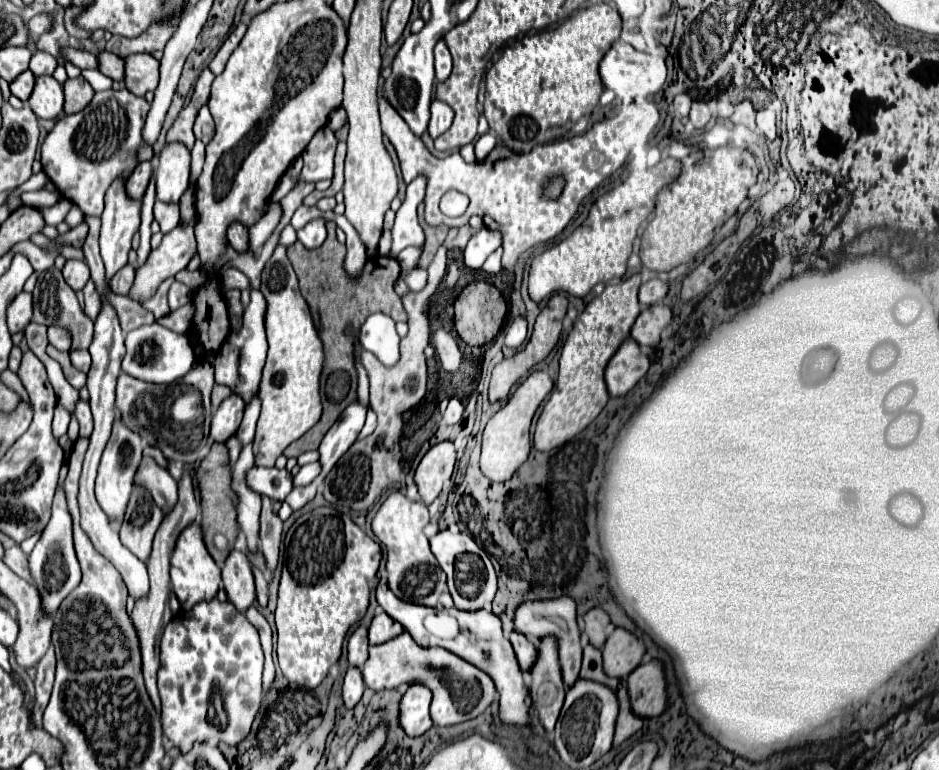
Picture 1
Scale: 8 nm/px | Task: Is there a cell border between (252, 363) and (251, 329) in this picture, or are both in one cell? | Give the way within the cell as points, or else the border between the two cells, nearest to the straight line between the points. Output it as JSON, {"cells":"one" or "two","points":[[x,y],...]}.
{"cells":"one","points":[[254,345]]}

